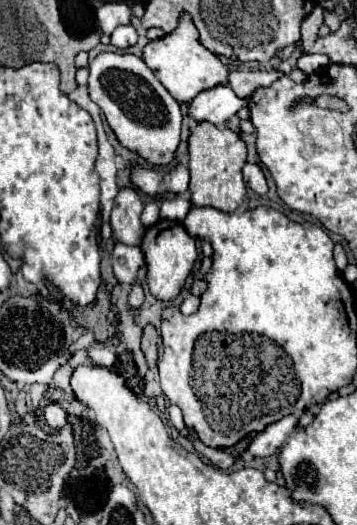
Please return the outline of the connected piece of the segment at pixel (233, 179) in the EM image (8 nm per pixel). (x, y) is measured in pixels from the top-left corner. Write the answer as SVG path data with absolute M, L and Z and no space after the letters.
M197 123L189 137L189 171L191 171L191 205L215 207L233 213L245 197L245 181L241 169L247 159L247 147L231 129L219 129L211 123Z

